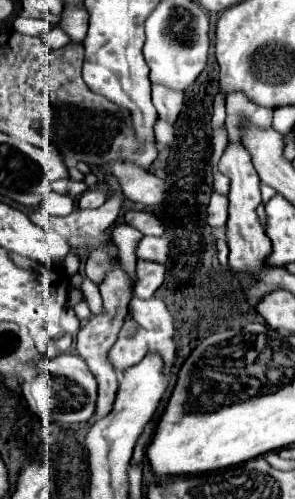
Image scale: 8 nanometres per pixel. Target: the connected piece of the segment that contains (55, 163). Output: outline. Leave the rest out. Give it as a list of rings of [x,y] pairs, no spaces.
[[[26,147],[26,155],[28,155],[30,161],[38,163],[40,173],[46,181],[54,183],[56,179],[66,179],[68,177],[68,169],[62,161],[62,155],[54,147],[52,147],[52,151],[42,151],[40,147]]]

